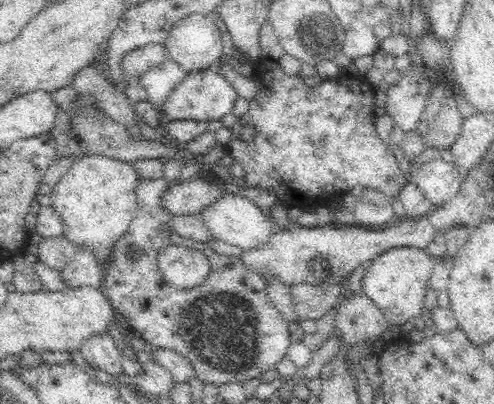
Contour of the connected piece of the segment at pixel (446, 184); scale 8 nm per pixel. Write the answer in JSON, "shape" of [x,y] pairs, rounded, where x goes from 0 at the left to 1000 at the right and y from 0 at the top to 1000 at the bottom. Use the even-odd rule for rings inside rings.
{"shape":[[[889,386],[881,394],[868,391],[864,401],[848,408],[846,426],[840,433],[840,453],[848,470],[887,512],[901,498],[915,493],[933,465],[933,453],[939,441],[933,428],[923,418],[915,401],[901,401]]]}

